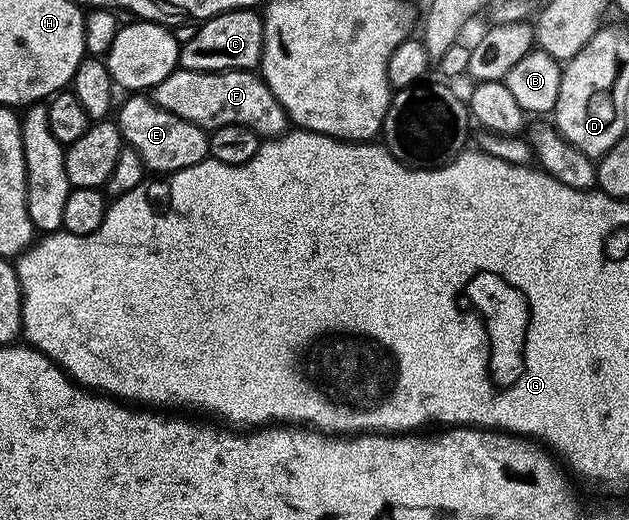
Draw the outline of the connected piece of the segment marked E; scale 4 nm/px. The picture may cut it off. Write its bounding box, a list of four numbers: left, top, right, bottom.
[114,92,209,176]

